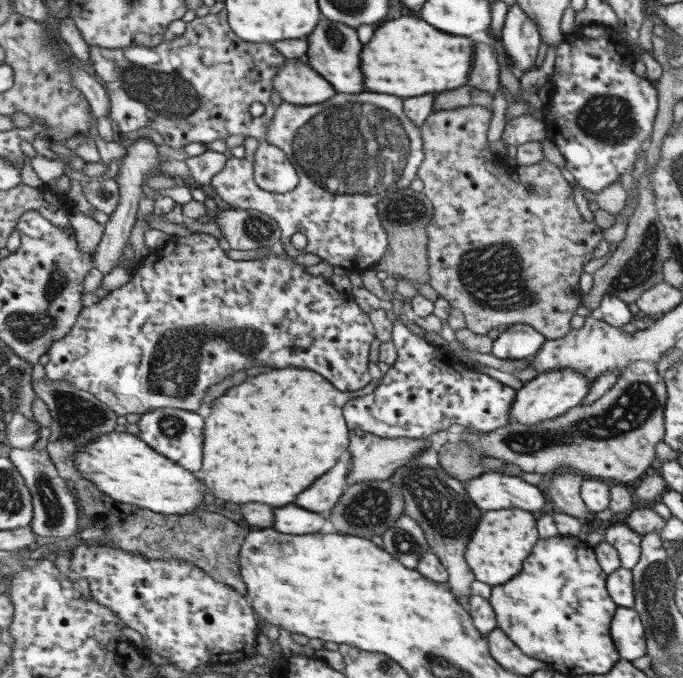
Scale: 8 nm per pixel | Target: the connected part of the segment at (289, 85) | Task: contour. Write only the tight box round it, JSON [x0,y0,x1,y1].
[274,59,338,106]

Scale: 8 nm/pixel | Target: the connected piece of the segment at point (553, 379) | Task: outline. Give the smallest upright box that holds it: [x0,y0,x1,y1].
[510,366,593,424]

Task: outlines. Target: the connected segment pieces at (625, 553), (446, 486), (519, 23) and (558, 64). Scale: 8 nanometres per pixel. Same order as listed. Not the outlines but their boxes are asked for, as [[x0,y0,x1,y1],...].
[[605,519,642,568],[390,445,484,602],[501,3,543,75],[542,26,657,193]]

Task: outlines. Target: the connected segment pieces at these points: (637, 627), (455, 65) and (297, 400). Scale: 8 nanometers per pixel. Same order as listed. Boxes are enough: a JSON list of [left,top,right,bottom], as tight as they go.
[[612,607,647,661],[361,16,481,99],[199,367,379,508]]

